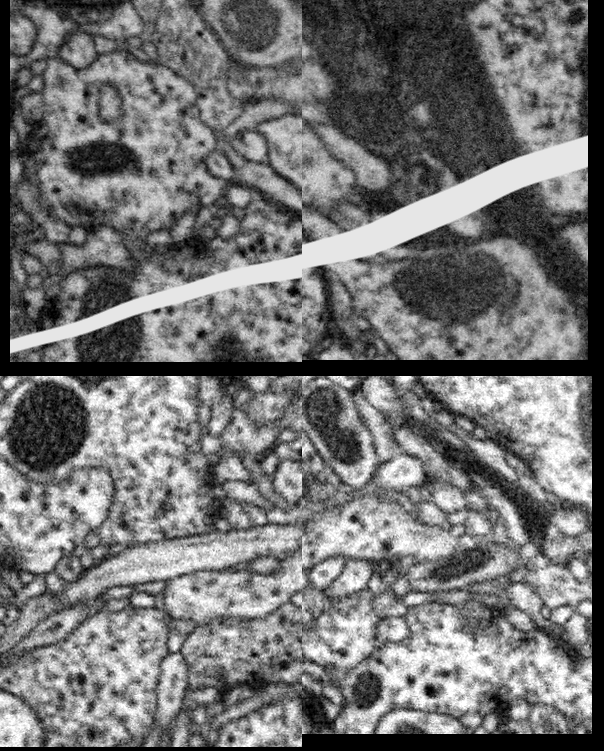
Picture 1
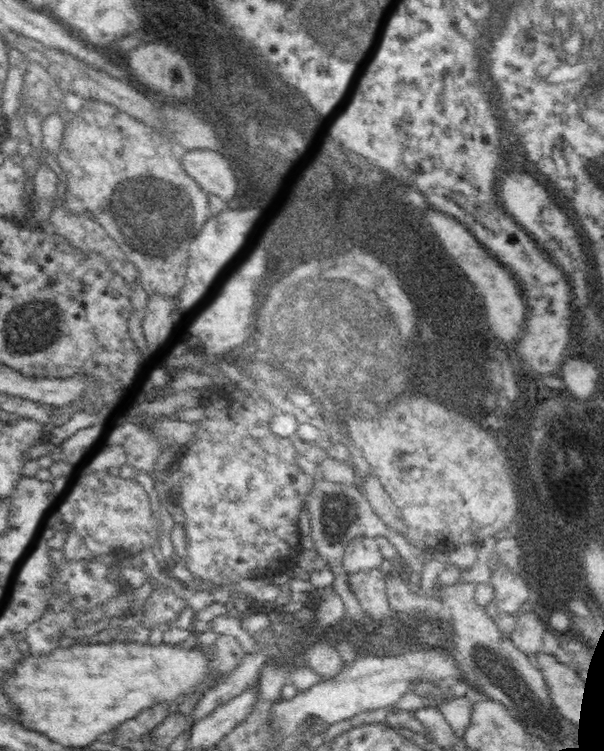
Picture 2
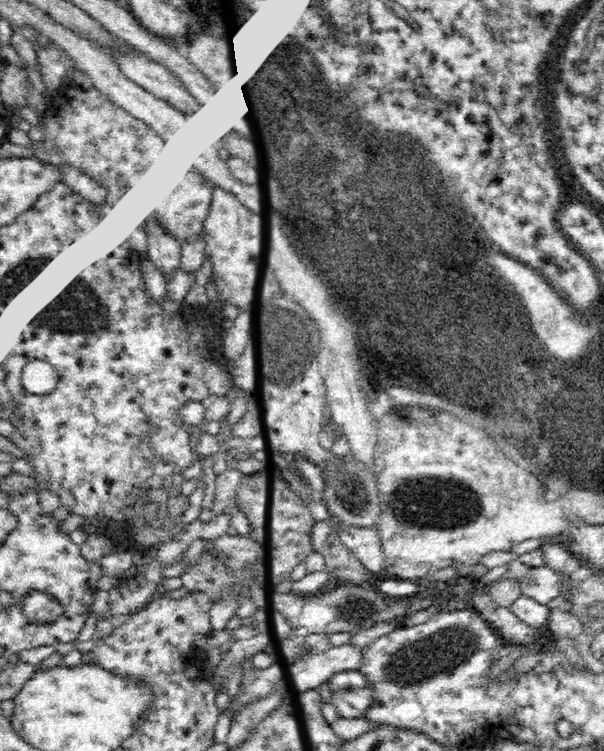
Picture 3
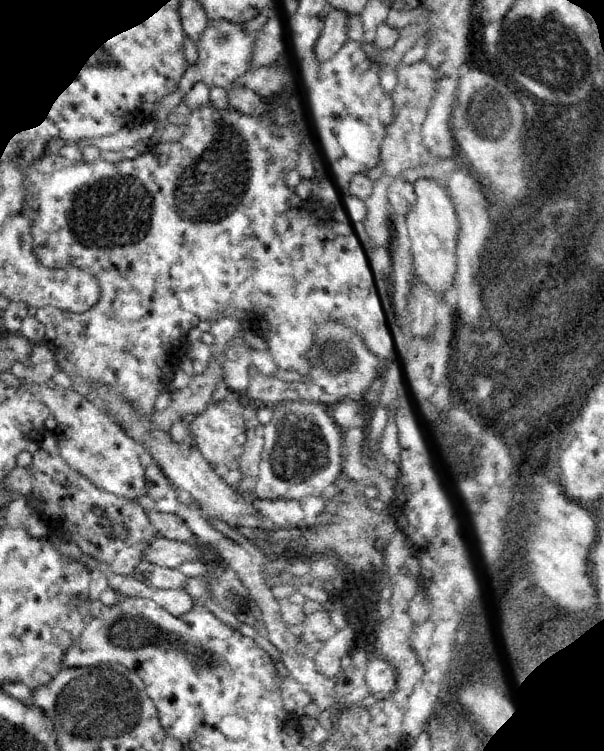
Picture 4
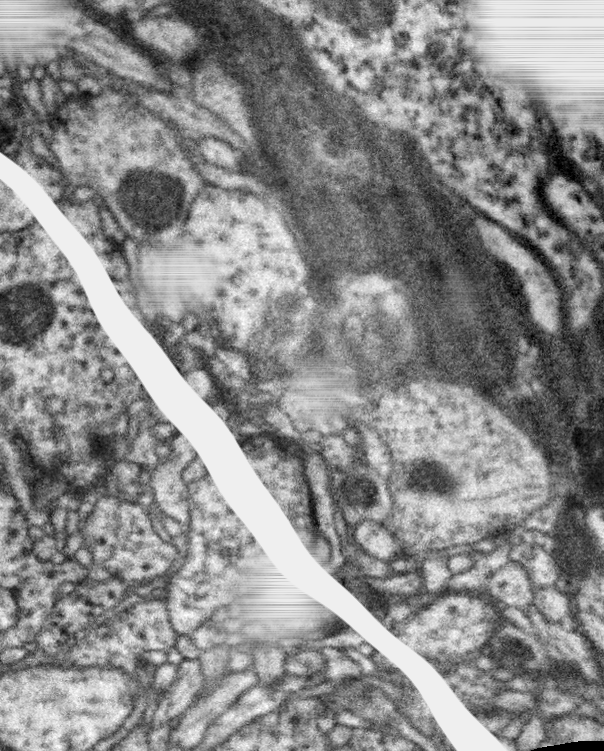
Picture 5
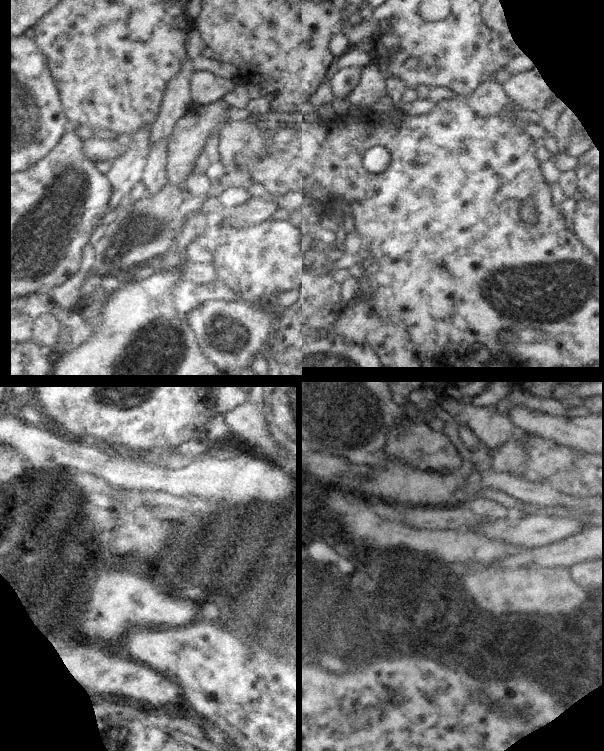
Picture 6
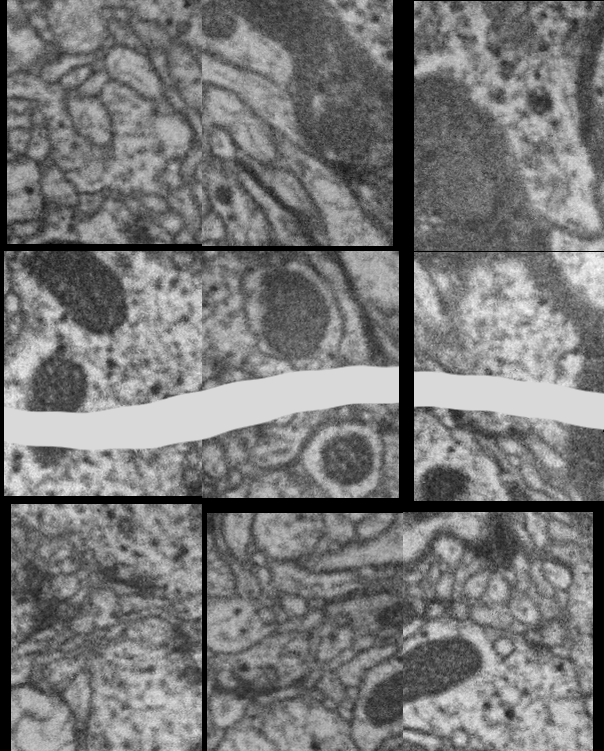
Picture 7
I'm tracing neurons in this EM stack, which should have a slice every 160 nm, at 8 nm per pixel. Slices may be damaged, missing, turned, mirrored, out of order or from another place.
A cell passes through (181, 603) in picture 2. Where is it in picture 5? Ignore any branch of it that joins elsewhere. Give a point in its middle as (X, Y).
(147, 627)

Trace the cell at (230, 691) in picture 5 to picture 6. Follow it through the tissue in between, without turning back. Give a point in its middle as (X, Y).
(154, 178)

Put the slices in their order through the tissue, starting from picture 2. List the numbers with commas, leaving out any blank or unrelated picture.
2, 5, 3, 6, 7, 4, 1

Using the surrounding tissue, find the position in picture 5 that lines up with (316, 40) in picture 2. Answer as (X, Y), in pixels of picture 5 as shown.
(314, 23)

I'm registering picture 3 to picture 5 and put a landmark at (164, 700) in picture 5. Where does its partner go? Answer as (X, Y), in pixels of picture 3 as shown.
(202, 689)

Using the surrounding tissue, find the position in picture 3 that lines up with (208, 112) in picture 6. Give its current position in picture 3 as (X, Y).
(260, 655)

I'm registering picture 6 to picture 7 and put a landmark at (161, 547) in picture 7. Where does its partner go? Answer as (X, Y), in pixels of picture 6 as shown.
(339, 161)

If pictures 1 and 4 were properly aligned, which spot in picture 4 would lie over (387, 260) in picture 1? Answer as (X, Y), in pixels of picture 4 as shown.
(436, 379)

